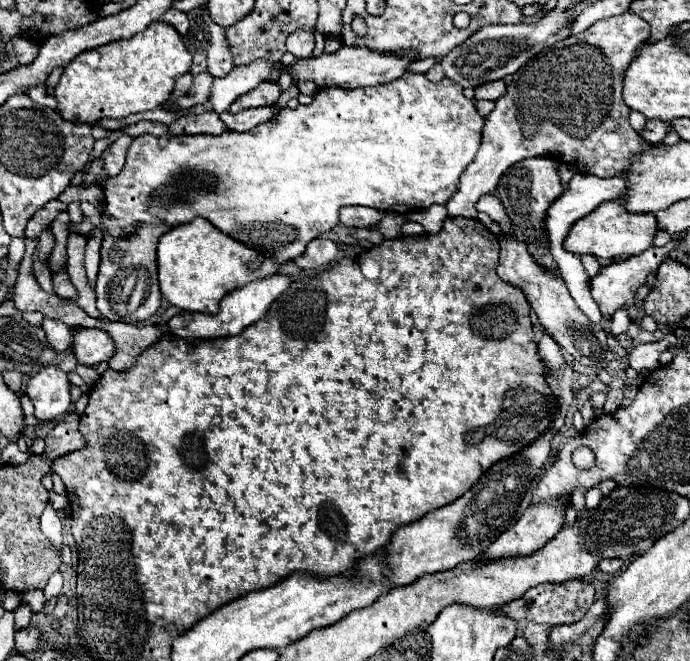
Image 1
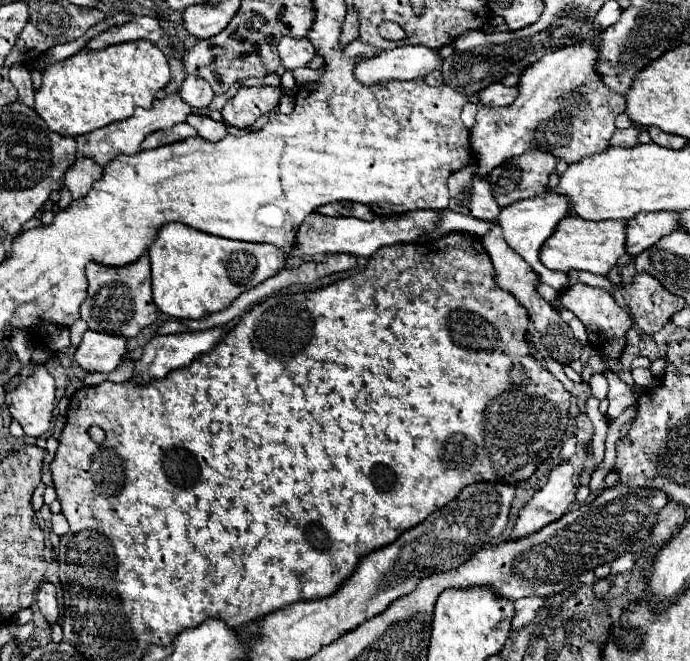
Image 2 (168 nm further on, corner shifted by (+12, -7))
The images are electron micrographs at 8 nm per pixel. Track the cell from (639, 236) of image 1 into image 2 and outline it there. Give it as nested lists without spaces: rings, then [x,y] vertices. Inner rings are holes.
[[[568,215],[564,217],[556,231],[546,239],[542,251],[540,251],[540,261],[560,273],[570,273],[570,271],[588,271],[594,275],[606,275],[610,267],[618,261],[620,255],[626,253],[624,247],[624,221],[584,221],[580,217]]]

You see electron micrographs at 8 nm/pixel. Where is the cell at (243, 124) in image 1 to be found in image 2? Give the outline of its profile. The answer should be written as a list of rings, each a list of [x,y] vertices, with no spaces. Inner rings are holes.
[[[192,113],[192,115],[188,115],[186,123],[192,125],[198,131],[198,135],[202,139],[206,139],[206,141],[218,141],[218,139],[228,135],[226,133],[226,125],[224,123],[216,123],[210,117],[202,117],[202,115],[194,115]]]

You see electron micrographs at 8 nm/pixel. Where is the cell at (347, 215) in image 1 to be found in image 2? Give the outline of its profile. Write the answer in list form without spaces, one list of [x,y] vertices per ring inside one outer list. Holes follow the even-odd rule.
[[[328,203],[316,211],[328,217],[358,217],[364,221],[370,221],[374,217],[370,207],[364,207],[362,203]]]

